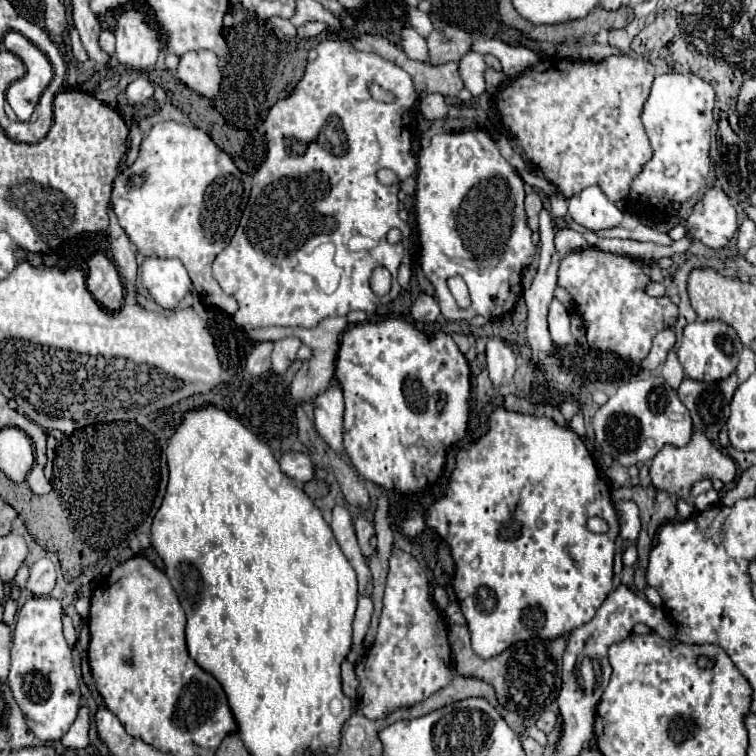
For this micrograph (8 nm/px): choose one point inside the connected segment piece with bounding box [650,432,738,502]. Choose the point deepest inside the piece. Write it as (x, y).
(673, 469)

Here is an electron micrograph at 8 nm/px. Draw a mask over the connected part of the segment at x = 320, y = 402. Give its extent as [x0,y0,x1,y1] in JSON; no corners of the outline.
[314,386,344,454]

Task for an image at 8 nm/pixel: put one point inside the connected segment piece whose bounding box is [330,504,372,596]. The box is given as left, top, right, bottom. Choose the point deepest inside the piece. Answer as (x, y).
(341, 523)

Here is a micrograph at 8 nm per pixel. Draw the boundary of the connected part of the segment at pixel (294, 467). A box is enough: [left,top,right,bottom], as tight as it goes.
[280,452,314,484]

